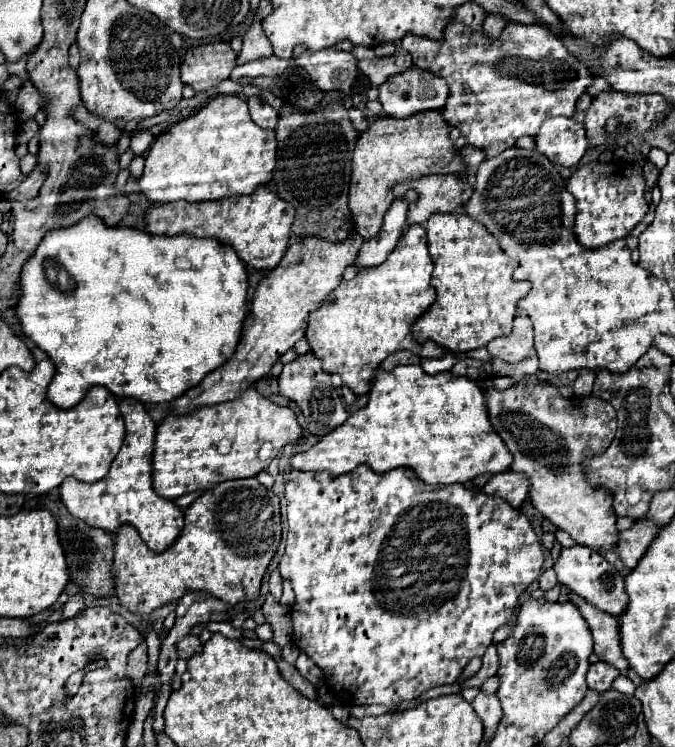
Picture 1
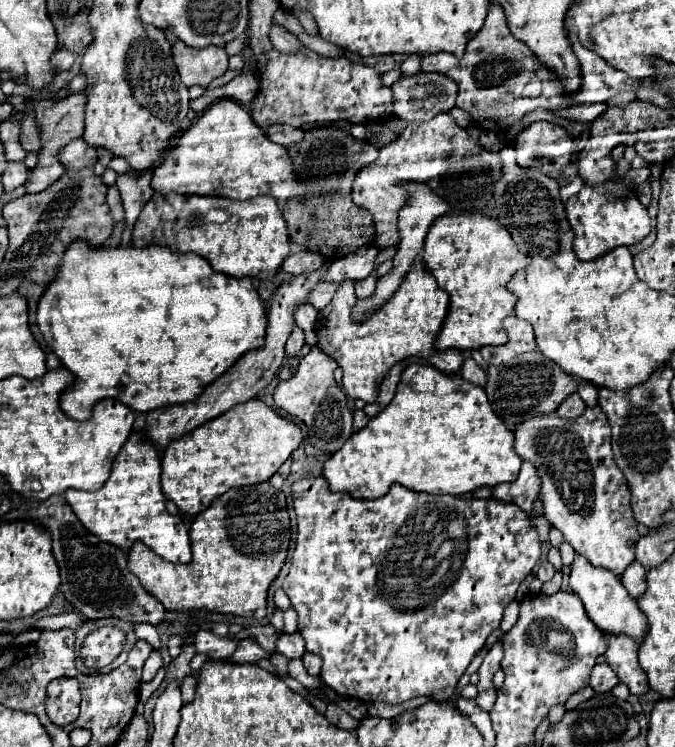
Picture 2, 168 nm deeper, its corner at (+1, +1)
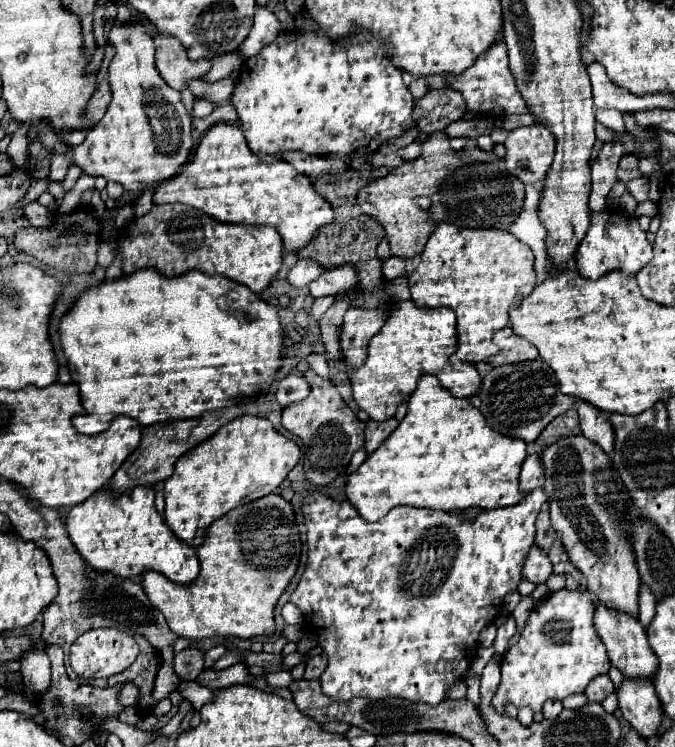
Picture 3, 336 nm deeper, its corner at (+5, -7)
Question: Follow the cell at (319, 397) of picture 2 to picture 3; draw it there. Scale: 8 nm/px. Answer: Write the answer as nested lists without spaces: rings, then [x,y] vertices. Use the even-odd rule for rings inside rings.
[[[307,370],[303,376],[309,382],[311,392],[301,402],[295,402],[283,408],[281,424],[291,434],[295,434],[303,444],[303,466],[305,466],[307,480],[311,480],[317,486],[325,486],[335,476],[345,474],[353,452],[365,442],[363,438],[365,424],[343,402],[343,398],[339,396],[331,380],[321,378],[315,370]]]

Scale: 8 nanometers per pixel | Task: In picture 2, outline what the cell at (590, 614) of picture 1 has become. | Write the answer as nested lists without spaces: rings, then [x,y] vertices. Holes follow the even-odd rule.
[[[605,634],[609,648],[605,652],[607,664],[615,670],[619,680],[629,686],[629,692],[635,696],[643,696],[649,692],[647,674],[643,674],[639,666],[639,658],[635,658],[637,642],[627,636],[611,636]]]

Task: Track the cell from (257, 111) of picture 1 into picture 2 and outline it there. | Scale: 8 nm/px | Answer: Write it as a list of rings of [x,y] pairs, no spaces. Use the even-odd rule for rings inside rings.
[[[279,124],[279,126],[269,126],[265,130],[265,134],[275,142],[275,144],[281,144],[285,148],[297,144],[303,140],[303,130],[299,128],[293,128],[293,126],[285,126],[285,124]]]

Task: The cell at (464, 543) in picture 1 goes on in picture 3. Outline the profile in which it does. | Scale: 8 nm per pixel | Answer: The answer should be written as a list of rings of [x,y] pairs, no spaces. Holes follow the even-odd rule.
[[[543,488],[533,490],[523,498],[517,506],[507,506],[507,508],[495,508],[495,510],[483,510],[477,518],[463,518],[457,514],[441,512],[441,510],[423,510],[423,508],[411,508],[411,506],[395,506],[383,520],[379,522],[367,522],[359,518],[357,510],[347,502],[347,500],[333,500],[331,496],[315,490],[309,496],[305,496],[301,504],[301,516],[307,528],[307,564],[303,568],[303,576],[297,584],[297,588],[291,594],[291,602],[303,610],[307,626],[315,632],[317,636],[317,646],[321,648],[321,656],[327,660],[327,668],[319,678],[321,692],[335,702],[351,700],[351,698],[371,698],[371,700],[381,700],[381,698],[403,698],[409,702],[425,702],[429,706],[437,706],[443,700],[447,700],[447,690],[465,676],[469,670],[477,648],[479,648],[479,634],[485,626],[493,624],[503,598],[517,590],[517,584],[521,580],[521,570],[529,552],[529,546],[535,540],[535,518],[545,504],[547,496]]]

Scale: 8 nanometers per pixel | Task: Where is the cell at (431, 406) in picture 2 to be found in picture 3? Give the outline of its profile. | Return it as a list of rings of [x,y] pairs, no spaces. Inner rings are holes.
[[[421,376],[415,392],[407,400],[407,414],[399,426],[383,440],[383,444],[367,456],[367,460],[347,476],[345,496],[357,508],[359,516],[367,522],[383,518],[393,506],[409,504],[431,510],[465,510],[469,506],[479,508],[505,508],[519,504],[525,496],[519,492],[519,470],[527,456],[527,444],[517,438],[501,436],[487,426],[479,408],[467,398],[457,398],[445,390],[437,376]]]

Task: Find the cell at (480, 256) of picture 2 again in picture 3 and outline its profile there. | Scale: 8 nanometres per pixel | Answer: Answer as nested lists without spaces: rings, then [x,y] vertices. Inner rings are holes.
[[[447,222],[437,224],[423,248],[421,262],[407,274],[407,280],[415,304],[429,308],[447,306],[455,312],[458,345],[450,361],[473,364],[499,352],[491,338],[507,326],[507,308],[531,294],[537,282],[533,252],[513,234],[497,228],[457,228]]]

